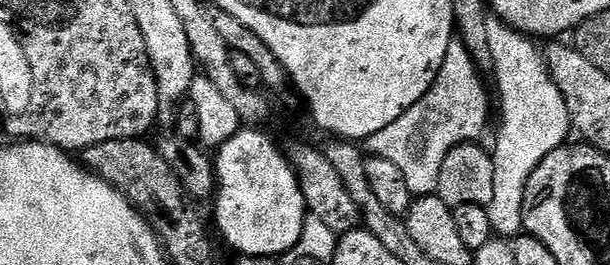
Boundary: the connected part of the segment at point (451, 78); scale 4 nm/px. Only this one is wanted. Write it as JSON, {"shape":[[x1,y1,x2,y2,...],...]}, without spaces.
{"shape":[[455,37,447,45,447,57,443,57,443,65,435,77,435,81,427,89,427,93,411,109,403,113,387,129,379,129,379,133,372,135,367,141,367,151,370,156,392,161,403,173,407,180,407,189,411,189,414,196,431,195,439,185,439,169,443,169,443,161,451,149,461,143,480,140,485,126,489,123,489,95,485,92,482,72,476,61,471,57,467,45,459,37]]}

